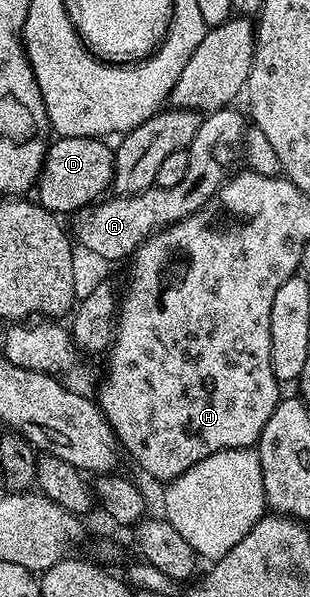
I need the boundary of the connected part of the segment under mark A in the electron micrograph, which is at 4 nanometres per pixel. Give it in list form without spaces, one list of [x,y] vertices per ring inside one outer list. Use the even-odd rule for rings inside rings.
[[[226,107],[202,116],[199,131],[195,131],[195,139],[189,144],[187,175],[183,175],[183,179],[180,183],[175,183],[175,187],[154,187],[145,189],[142,193],[109,195],[77,210],[72,218],[73,229],[71,225],[76,244],[103,255],[104,259],[112,263],[118,263],[124,257],[125,260],[130,258],[134,250],[153,234],[204,209],[217,194],[217,190],[229,180],[234,168],[232,165],[242,160],[247,117],[242,110],[241,113],[237,107]]]

